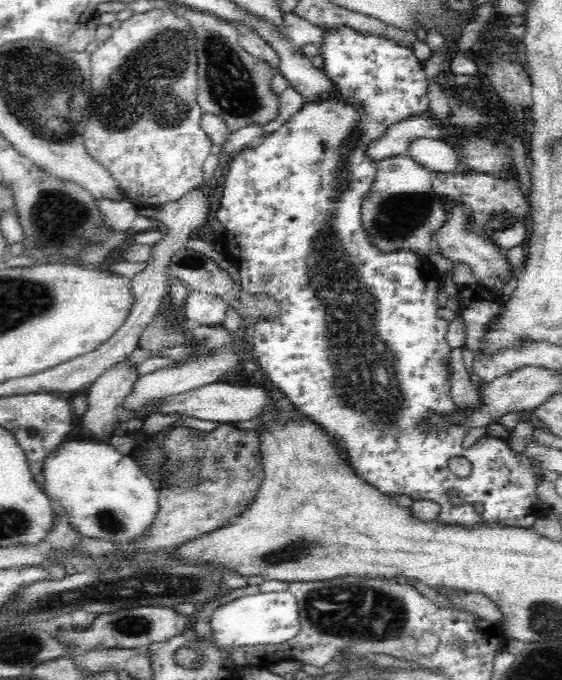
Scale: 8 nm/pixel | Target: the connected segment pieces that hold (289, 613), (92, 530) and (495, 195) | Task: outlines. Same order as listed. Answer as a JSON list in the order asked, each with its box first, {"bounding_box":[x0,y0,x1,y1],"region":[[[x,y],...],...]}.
[{"bounding_box":[214,593,301,647],"region":[[[258,593],[242,597],[214,612],[214,633],[222,647],[248,647],[280,645],[298,635],[301,628],[299,609],[292,593]]]},{"bounding_box":[40,434,158,540],"region":[[[68,434],[58,446],[46,452],[46,456],[42,458],[40,474],[43,489],[84,536],[113,540],[134,538],[134,534],[139,534],[146,528],[146,524],[154,516],[158,492],[152,487],[150,479],[136,466],[131,456],[122,455],[115,447],[102,443],[100,439],[91,437],[91,440],[87,440],[76,434]]]},{"bounding_box":[431,171,530,228],"region":[[[464,171],[462,174],[452,174],[445,176],[444,174],[431,174],[431,182],[433,183],[433,193],[435,196],[450,196],[456,202],[464,202],[464,204],[478,204],[478,206],[468,206],[468,210],[472,210],[472,222],[479,228],[486,222],[486,218],[490,216],[490,212],[498,211],[501,207],[506,207],[510,211],[516,211],[518,214],[526,215],[530,209],[526,197],[521,193],[519,184],[513,179],[504,179],[500,177],[492,177],[485,173],[476,173],[475,171]]]}]

